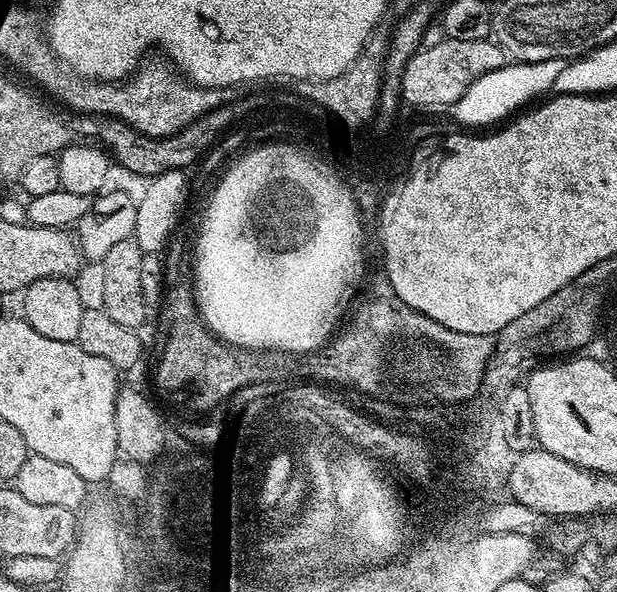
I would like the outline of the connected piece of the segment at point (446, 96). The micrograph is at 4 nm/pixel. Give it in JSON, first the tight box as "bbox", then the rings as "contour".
{"bbox":[398,38,506,107],"contour":[[[491,38],[444,39],[441,43],[424,45],[404,67],[404,74],[398,79],[399,94],[403,102],[412,107],[443,107],[456,104],[478,78],[492,70],[498,70],[506,63],[503,48]]]}

